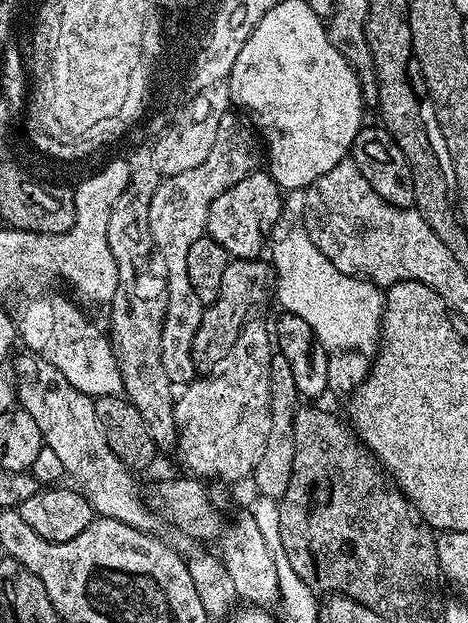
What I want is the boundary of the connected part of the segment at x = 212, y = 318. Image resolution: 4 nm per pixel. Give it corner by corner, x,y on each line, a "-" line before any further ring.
238,258
230,260
227,272
223,272
223,284
219,284
219,296
202,309
199,320
199,332
195,332
193,359
198,371
208,376
220,366
221,361
235,348
235,340
239,340
241,329
250,321
249,305
253,302
253,278
262,278
272,283
275,278
270,263
256,258

